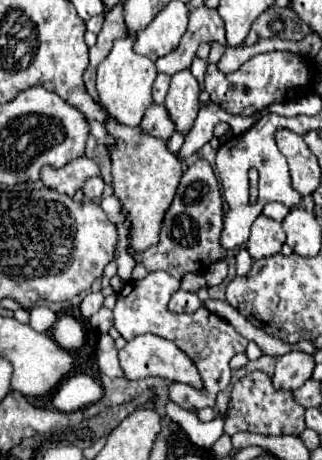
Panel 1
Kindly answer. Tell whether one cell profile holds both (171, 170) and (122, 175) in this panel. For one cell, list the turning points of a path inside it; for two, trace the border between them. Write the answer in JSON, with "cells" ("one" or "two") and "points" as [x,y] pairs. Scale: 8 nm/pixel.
{"cells":"one","points":[[146,179]]}

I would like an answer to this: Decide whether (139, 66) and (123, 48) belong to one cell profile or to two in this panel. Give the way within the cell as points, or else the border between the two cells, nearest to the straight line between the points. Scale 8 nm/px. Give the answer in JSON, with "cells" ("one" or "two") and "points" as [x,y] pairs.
{"cells":"one","points":[[132,57]]}

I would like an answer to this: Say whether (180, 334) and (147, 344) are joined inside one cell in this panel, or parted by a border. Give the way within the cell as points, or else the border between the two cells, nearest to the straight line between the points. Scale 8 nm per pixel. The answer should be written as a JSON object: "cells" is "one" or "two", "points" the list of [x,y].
{"cells":"two","points":[[127,341],[143,334],[162,336],[177,344],[195,363],[198,370]]}

